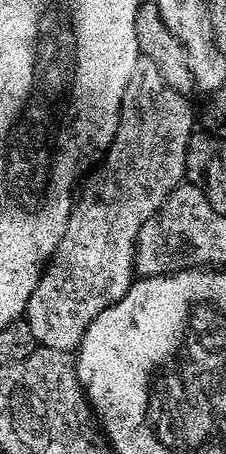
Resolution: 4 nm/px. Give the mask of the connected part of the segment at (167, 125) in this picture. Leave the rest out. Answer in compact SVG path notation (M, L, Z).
M150 62L136 68L133 78L129 78L129 86L119 108L119 129L115 140L107 147L98 167L86 177L87 185L85 180L83 193L81 188L74 201L65 234L39 276L27 303L25 318L29 322L29 330L33 330L36 345L62 352L78 349L94 319L103 310L125 298L131 289L135 245L141 226L159 211L167 195L179 187L185 176L187 147L196 127L194 124L197 124L196 117L195 120L191 117L187 98L184 93L170 88L165 78L161 78L159 67Z

